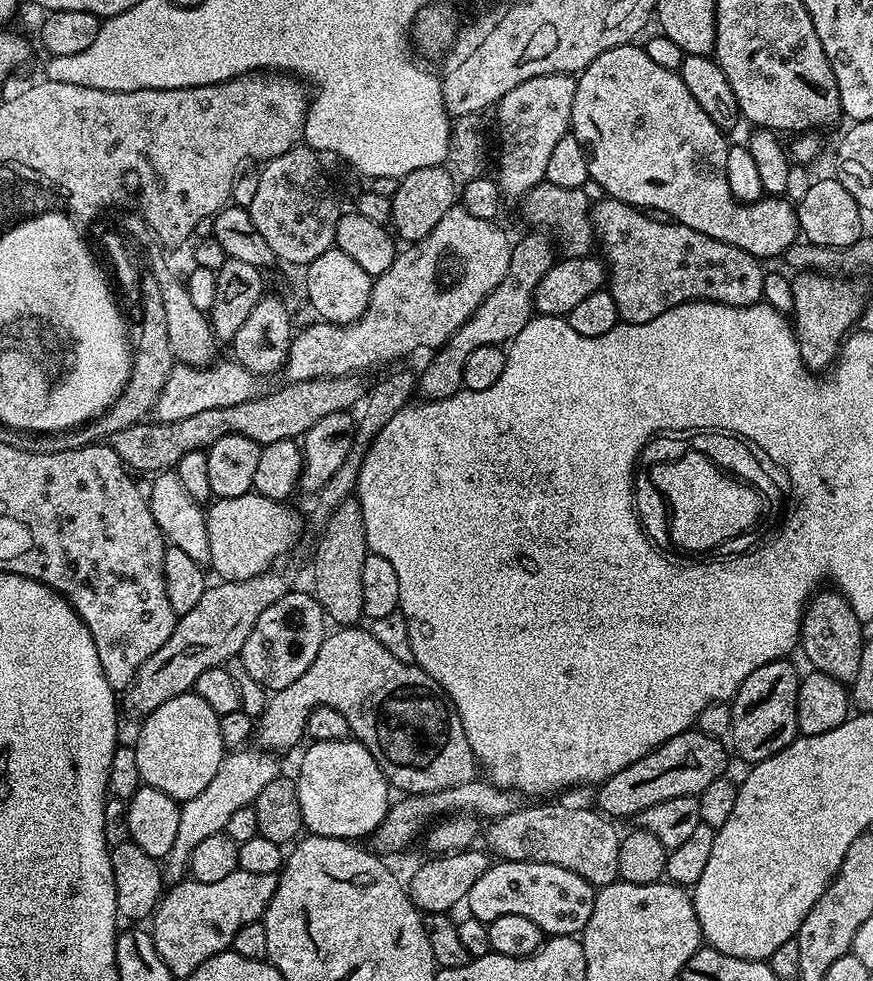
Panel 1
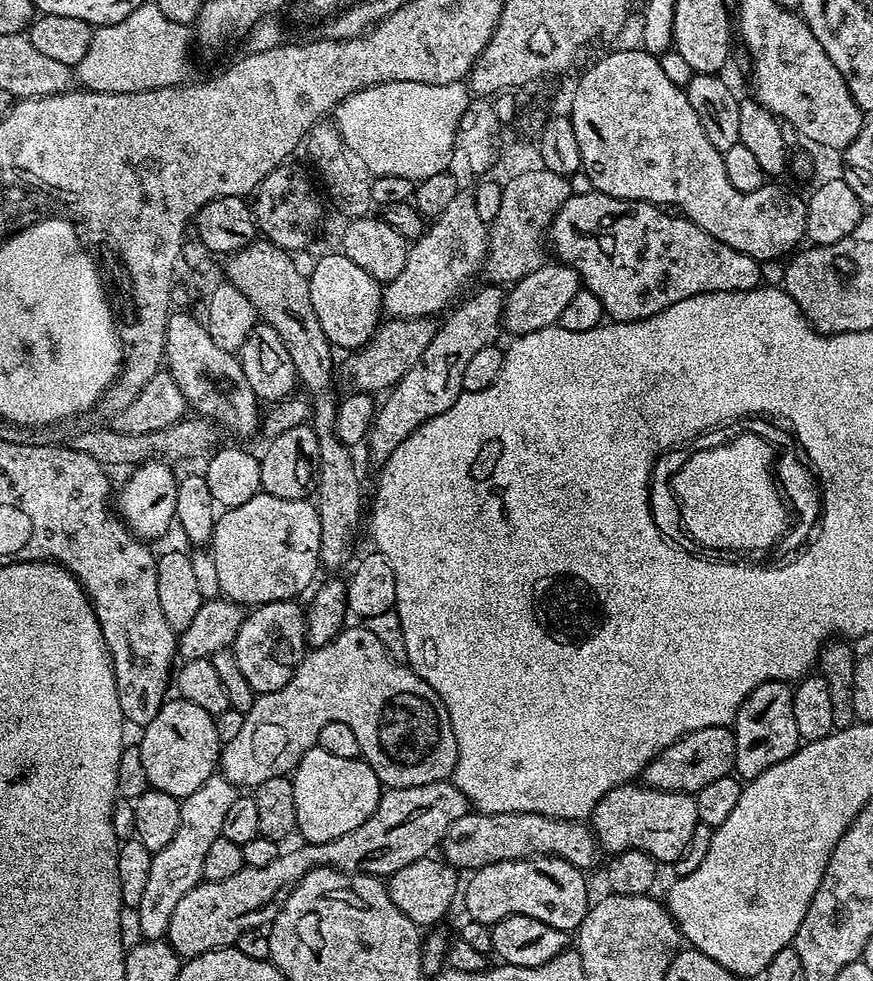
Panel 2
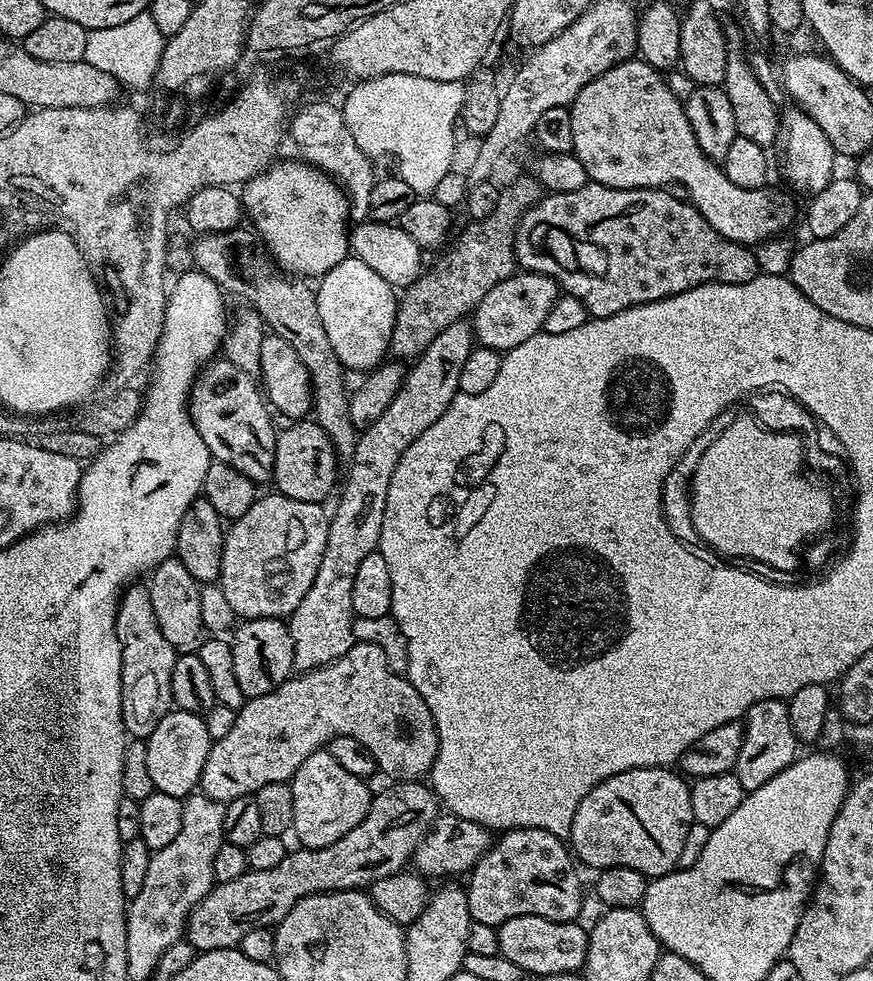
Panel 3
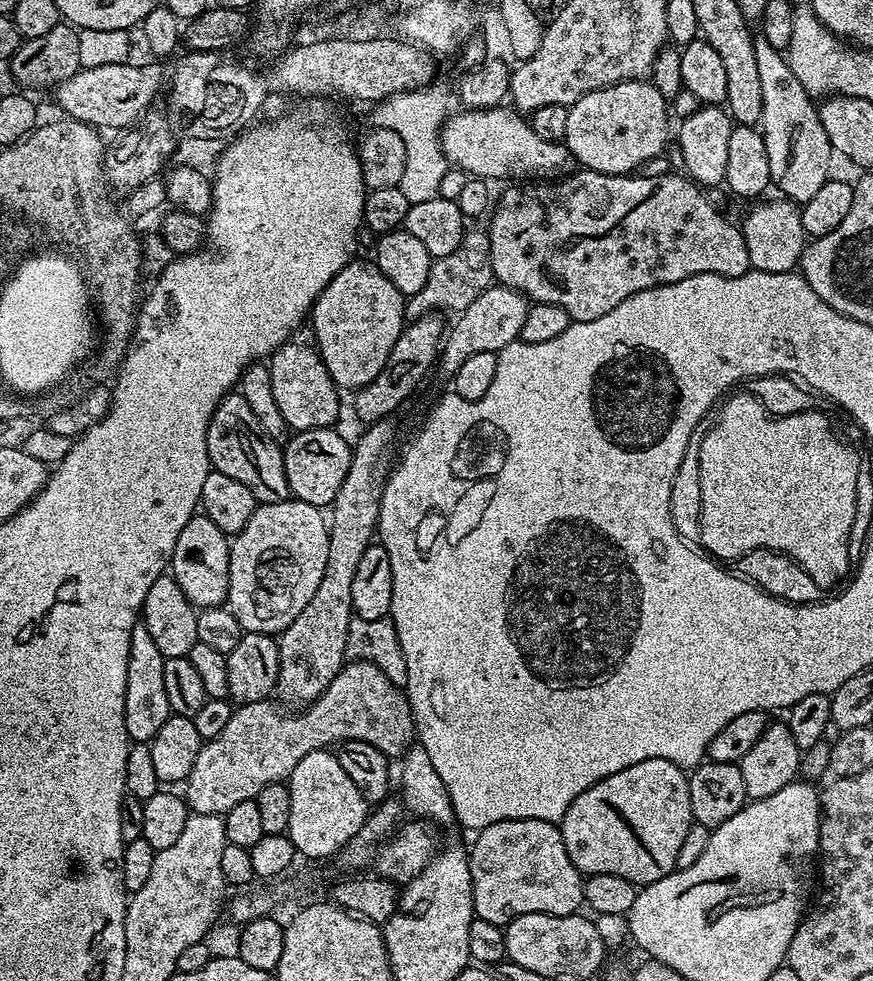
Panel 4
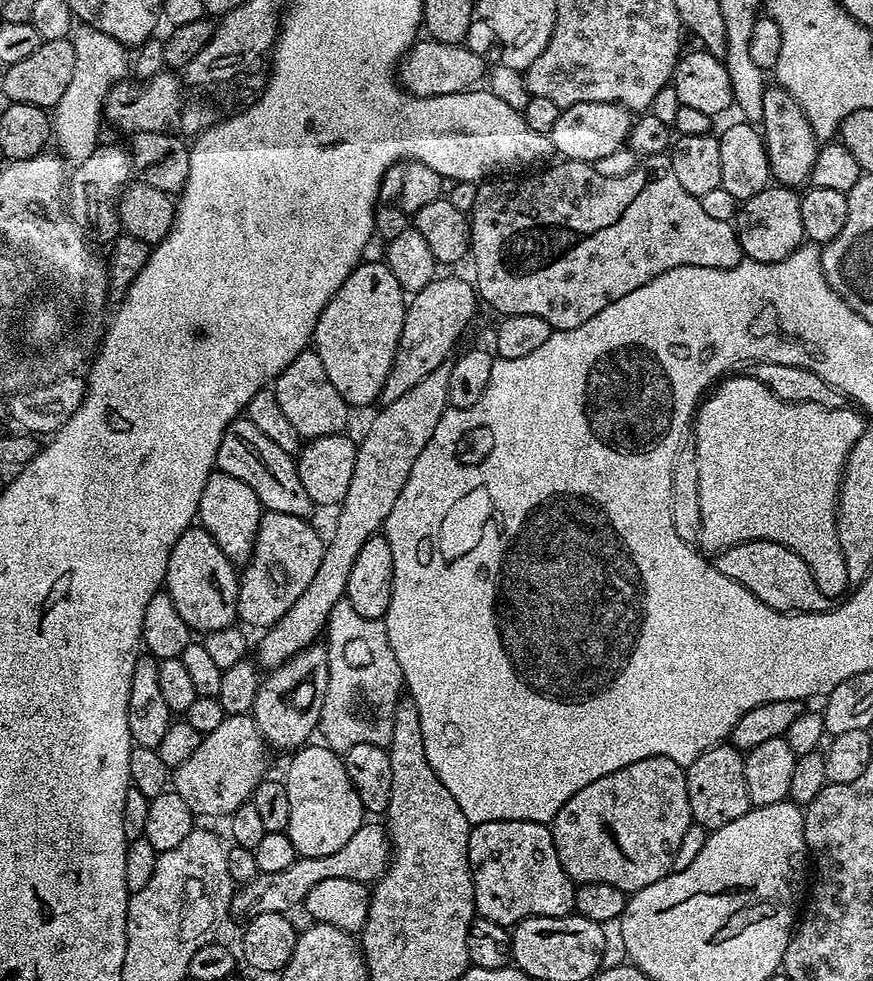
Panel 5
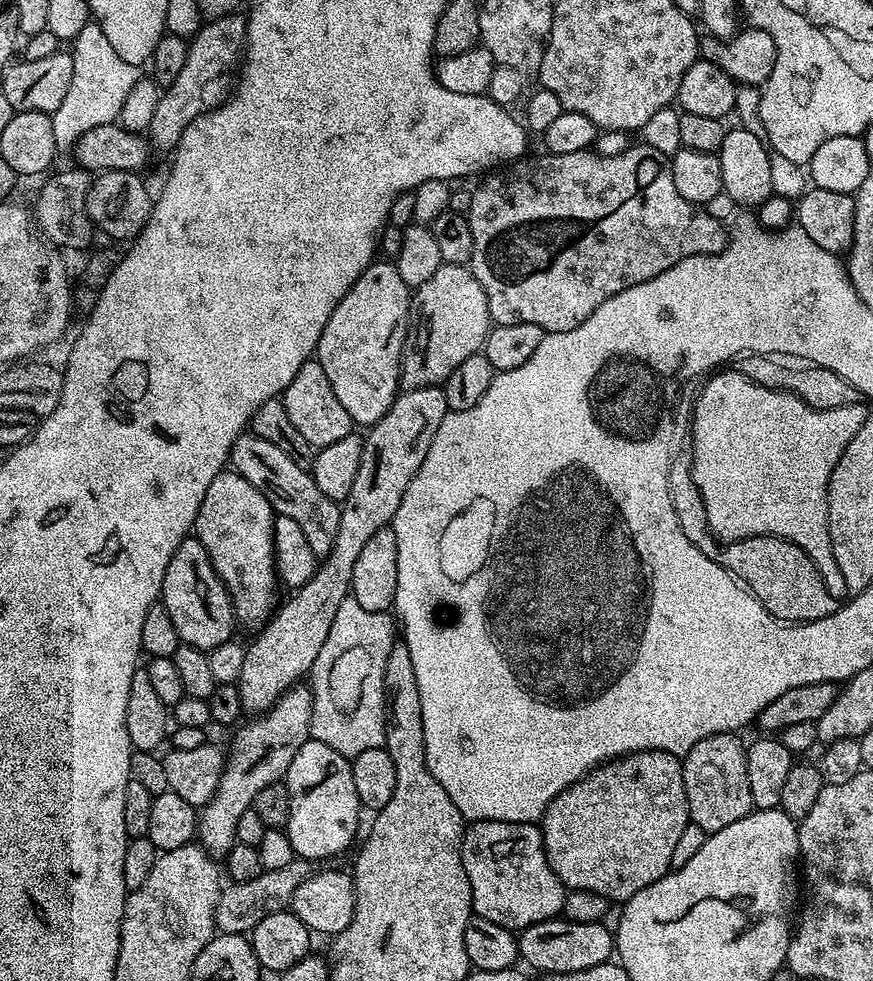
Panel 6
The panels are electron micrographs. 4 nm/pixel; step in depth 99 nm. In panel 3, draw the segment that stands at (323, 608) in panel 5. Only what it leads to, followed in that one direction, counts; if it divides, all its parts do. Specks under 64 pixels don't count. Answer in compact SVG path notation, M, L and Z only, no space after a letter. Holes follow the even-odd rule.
M517 271L515 276L506 278L506 282L498 282L482 302L478 302L475 312L471 313L470 323L475 343L482 348L493 348L495 352L506 353L514 346L522 346L526 338L534 338L542 331L546 322L546 314L550 314L550 306L554 306L556 299L562 295L560 285L555 284L550 277L537 272Z

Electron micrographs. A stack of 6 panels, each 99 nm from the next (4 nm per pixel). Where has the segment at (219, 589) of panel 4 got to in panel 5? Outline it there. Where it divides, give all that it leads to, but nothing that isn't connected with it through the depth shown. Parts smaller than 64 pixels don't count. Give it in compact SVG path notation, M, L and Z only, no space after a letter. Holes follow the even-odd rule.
M193 526L188 528L174 542L174 550L170 550L170 562L166 566L166 578L164 579L164 588L170 594L170 602L174 602L178 615L182 617L182 622L193 633L207 634L214 630L233 627L237 623L236 607L240 601L240 578L233 561L230 561L222 554L218 542L210 538L210 534L205 528Z

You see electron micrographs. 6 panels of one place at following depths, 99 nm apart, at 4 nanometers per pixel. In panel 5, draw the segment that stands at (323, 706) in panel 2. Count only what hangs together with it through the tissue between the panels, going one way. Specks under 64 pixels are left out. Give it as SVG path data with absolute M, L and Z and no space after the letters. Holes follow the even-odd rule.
M251 715L225 716L222 726L202 737L198 750L179 766L171 769L170 788L190 806L193 817L231 816L238 806L249 803L252 791L265 779L268 752L264 736Z

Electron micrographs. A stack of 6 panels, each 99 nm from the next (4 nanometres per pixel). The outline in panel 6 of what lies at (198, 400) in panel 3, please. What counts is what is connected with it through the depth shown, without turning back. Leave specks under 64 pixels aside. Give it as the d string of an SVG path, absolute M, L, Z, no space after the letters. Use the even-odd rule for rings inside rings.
M241 434L232 443L230 457L231 467L250 486L257 488L270 502L273 513L294 518L298 526L302 526L302 534L306 534L306 542L310 542L310 550L314 550L317 558L327 556L338 538L338 518L340 504L326 498L322 490L318 490L318 482L314 482L309 469L298 466L298 462L286 458L278 446L266 442L266 438L258 438L251 434Z

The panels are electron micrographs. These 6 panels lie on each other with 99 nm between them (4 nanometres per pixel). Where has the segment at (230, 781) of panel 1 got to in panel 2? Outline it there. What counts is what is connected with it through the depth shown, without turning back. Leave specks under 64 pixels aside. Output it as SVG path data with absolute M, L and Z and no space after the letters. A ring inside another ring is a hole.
M213 774L194 790L194 794L180 800L180 817L178 818L178 834L174 834L170 846L162 846L162 850L153 852L150 862L150 879L146 881L146 890L142 894L140 907L135 909L136 924L140 927L144 940L159 940L167 937L170 926L170 914L174 914L174 906L178 906L182 894L186 894L195 884L202 880L202 862L214 838L221 836L222 821L230 811L238 795L238 789L219 774Z

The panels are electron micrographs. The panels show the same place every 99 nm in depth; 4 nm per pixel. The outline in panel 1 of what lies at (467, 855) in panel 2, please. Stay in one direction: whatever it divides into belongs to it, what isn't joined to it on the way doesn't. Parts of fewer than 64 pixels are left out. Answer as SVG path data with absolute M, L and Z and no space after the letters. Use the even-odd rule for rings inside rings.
M548 802L529 803L522 810L514 810L514 814L491 821L482 832L482 840L488 843L487 851L501 861L562 866L562 870L578 874L597 889L615 884L620 875L618 850L621 838L621 833L612 825L615 823L591 807L571 808L568 804L544 803Z

